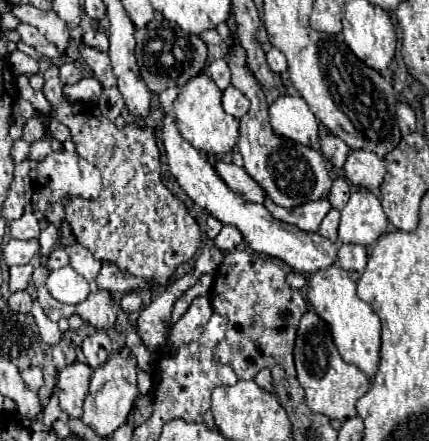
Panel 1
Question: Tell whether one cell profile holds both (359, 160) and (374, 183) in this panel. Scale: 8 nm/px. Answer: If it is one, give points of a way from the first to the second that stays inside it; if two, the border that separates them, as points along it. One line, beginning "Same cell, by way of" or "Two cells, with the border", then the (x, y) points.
Same cell, by way of (368, 168)

